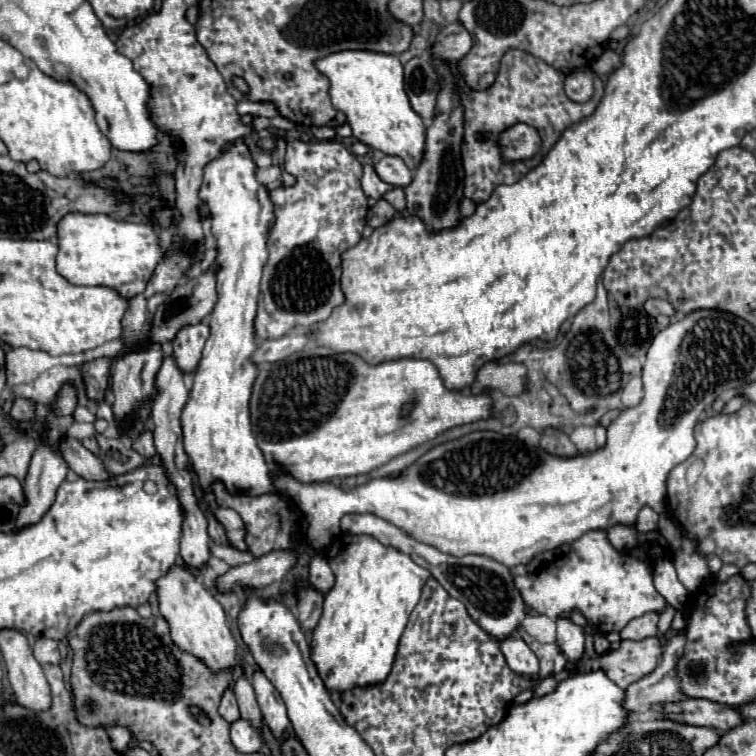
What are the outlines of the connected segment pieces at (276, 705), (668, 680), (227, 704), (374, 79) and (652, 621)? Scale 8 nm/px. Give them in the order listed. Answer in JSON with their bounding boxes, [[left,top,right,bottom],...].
[[253,672,291,740],[623,632,685,714],[219,690,239,722],[317,52,425,168],[621,612,659,640]]

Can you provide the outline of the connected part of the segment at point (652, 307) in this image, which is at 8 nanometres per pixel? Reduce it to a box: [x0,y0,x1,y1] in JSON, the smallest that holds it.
[645,298,675,316]

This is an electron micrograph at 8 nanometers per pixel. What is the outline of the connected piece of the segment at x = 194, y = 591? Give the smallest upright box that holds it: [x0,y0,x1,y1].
[157,566,239,674]

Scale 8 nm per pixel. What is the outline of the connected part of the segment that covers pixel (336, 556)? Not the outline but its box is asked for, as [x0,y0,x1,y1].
[311,534,431,694]

